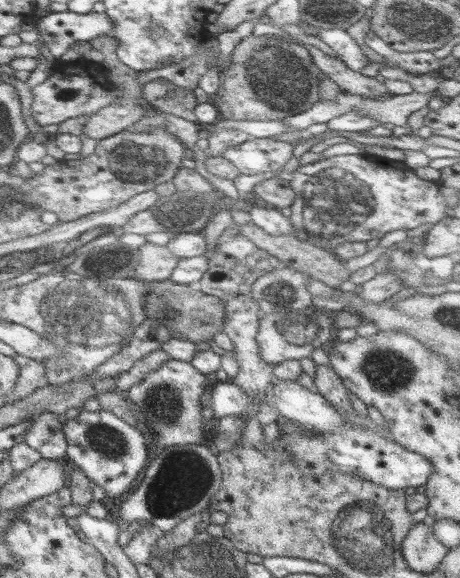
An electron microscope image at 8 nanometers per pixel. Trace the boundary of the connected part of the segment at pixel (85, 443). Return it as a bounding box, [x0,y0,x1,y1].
[62,410,148,503]

